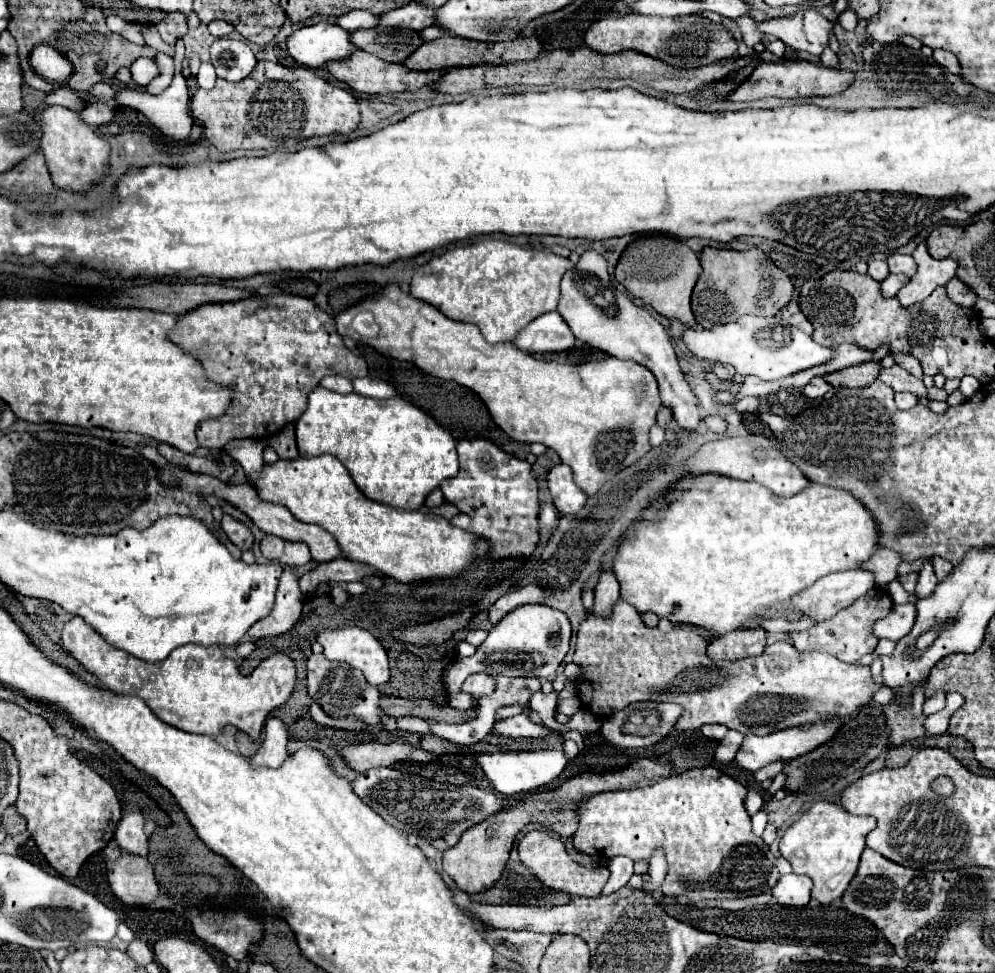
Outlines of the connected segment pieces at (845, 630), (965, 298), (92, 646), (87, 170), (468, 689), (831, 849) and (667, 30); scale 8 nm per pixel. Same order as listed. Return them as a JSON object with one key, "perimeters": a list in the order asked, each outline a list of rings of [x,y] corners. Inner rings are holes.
{"perimeters":[[[[872,588],[872,592],[860,596],[852,606],[842,608],[834,618],[812,626],[806,632],[792,632],[792,642],[798,652],[828,652],[842,662],[858,662],[864,654],[874,652],[878,640],[872,634],[876,620],[884,618],[892,608],[892,598],[882,588]]],[[[954,278],[952,282],[948,282],[946,284],[946,292],[948,292],[948,296],[950,296],[950,300],[952,302],[956,302],[956,304],[960,304],[960,306],[974,306],[976,304],[976,300],[978,300],[978,296],[972,292],[972,288],[968,288],[962,280],[958,280],[958,278]]],[[[74,616],[64,624],[62,646],[88,672],[98,676],[106,688],[116,694],[130,694],[130,686],[134,686],[136,694],[162,722],[192,734],[216,736],[226,724],[234,724],[256,740],[268,714],[288,700],[296,682],[294,662],[284,654],[266,658],[250,676],[242,676],[234,660],[228,660],[218,646],[186,644],[176,648],[166,660],[150,664],[110,646],[80,616]]],[[[46,106],[40,112],[38,124],[42,130],[40,150],[46,156],[52,182],[58,188],[80,192],[80,190],[86,190],[92,182],[96,182],[104,174],[108,166],[110,146],[80,118],[78,112],[64,106]]],[[[472,674],[472,676],[468,676],[464,680],[464,684],[462,684],[460,690],[466,692],[466,694],[472,694],[476,698],[482,698],[482,696],[494,692],[494,682],[486,674]]],[[[816,802],[782,836],[780,854],[790,862],[796,874],[812,878],[812,898],[820,904],[832,904],[842,898],[858,870],[860,854],[866,848],[866,836],[876,828],[874,816],[854,816],[832,802]]],[[[624,14],[620,18],[604,18],[594,22],[584,38],[588,48],[596,52],[612,54],[622,50],[638,50],[642,54],[660,58],[678,68],[698,68],[712,64],[722,58],[732,58],[738,50],[738,42],[722,24],[714,24],[704,16],[676,16],[676,18],[662,18],[662,16],[646,16],[646,14]]]]}

